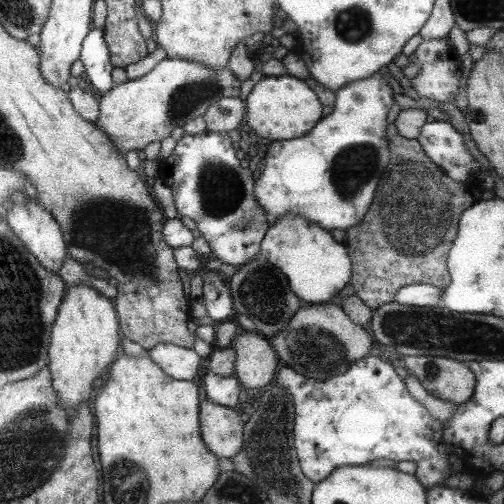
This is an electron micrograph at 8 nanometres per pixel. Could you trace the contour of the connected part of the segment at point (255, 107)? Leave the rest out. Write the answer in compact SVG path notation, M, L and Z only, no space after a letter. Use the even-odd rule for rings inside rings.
M276 75L262 78L246 98L244 123L248 124L260 138L272 140L292 140L306 136L322 118L322 104L316 94L302 82L292 76Z

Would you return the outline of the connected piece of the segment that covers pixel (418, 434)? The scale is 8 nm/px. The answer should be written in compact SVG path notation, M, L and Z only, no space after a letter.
M380 357L361 358L347 372L326 382L305 378L290 367L282 367L276 383L282 385L295 402L295 450L303 473L312 478L312 482L324 481L342 466L368 465L380 458L396 462L416 462L415 477L427 490L444 486L444 480L452 475L448 466L447 446L443 441L443 423L411 391L406 390L402 378L394 372L390 364L382 362Z

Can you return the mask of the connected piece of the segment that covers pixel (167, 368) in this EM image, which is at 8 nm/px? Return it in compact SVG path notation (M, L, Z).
M170 343L154 346L148 353L167 376L182 381L192 381L206 362L194 349Z

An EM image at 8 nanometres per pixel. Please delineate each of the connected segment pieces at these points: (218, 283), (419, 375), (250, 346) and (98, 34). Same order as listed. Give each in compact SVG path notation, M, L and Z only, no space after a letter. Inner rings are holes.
M199 270L198 274L203 278L203 287L201 293L198 294L197 297L206 307L206 311L208 311L207 316L213 319L213 321L226 321L235 311L229 286L226 286L224 283L225 277L220 273L208 273L208 275L204 275L204 270Z
M402 357L405 369L430 393L456 406L470 401L478 381L466 363L448 357Z
M242 331L232 343L236 350L234 378L248 388L263 388L276 374L276 354L262 336Z
M93 28L85 42L83 56L81 58L87 68L86 76L91 83L104 95L114 90L114 70L116 65L112 60L112 52L106 30L104 28Z

